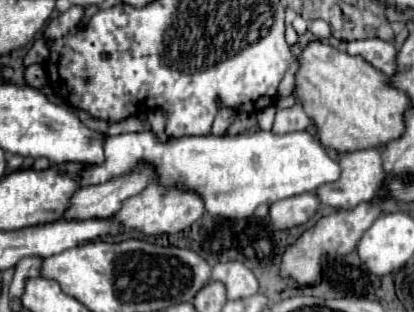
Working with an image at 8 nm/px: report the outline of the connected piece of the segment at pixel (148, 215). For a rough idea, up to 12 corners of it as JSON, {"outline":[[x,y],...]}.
{"outline":[[150,183],[110,217],[146,235],[178,233],[202,215],[196,193]]}

